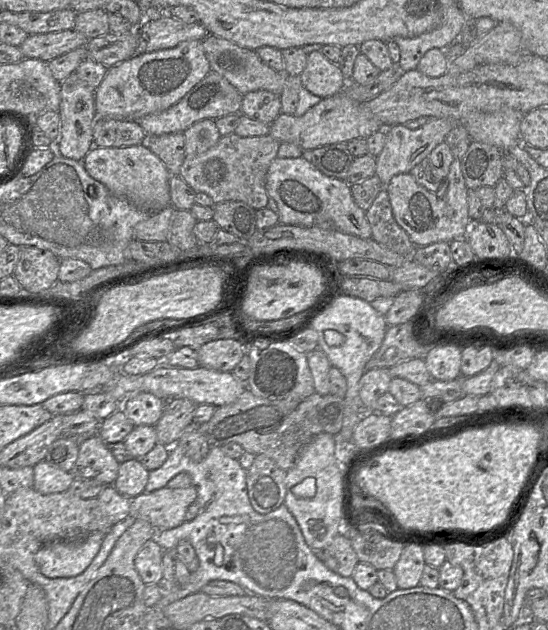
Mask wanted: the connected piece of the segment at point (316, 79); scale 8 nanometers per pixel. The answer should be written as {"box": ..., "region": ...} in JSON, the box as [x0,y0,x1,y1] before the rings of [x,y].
{"box":[299,51,348,99],"region":[[[320,51],[308,53],[306,67],[299,77],[302,87],[321,99],[340,93],[348,83],[339,66]]]}

